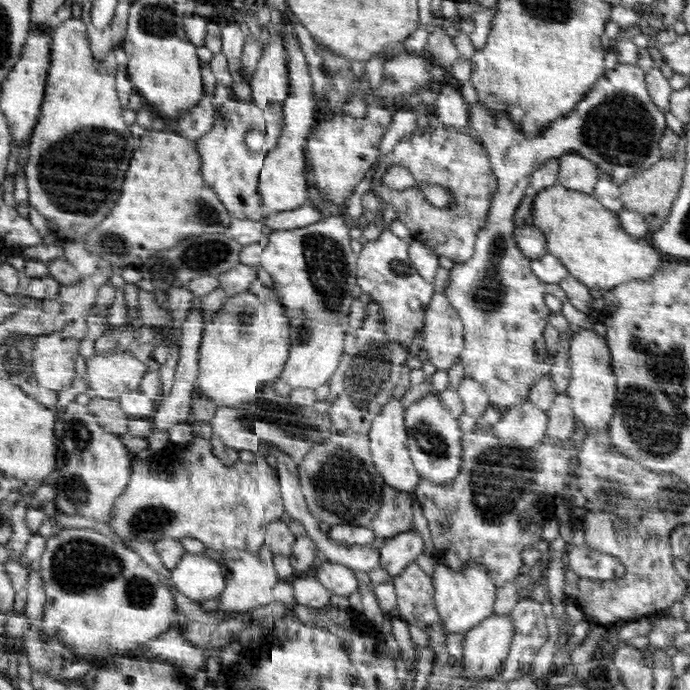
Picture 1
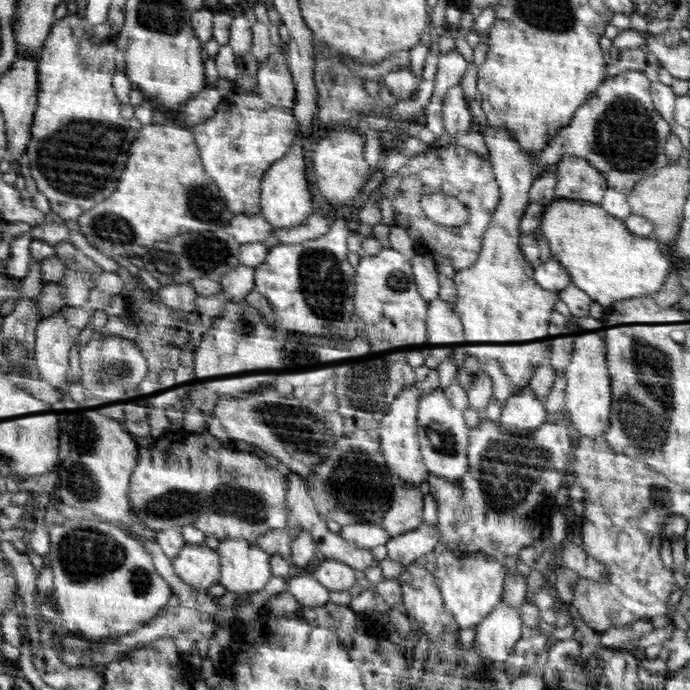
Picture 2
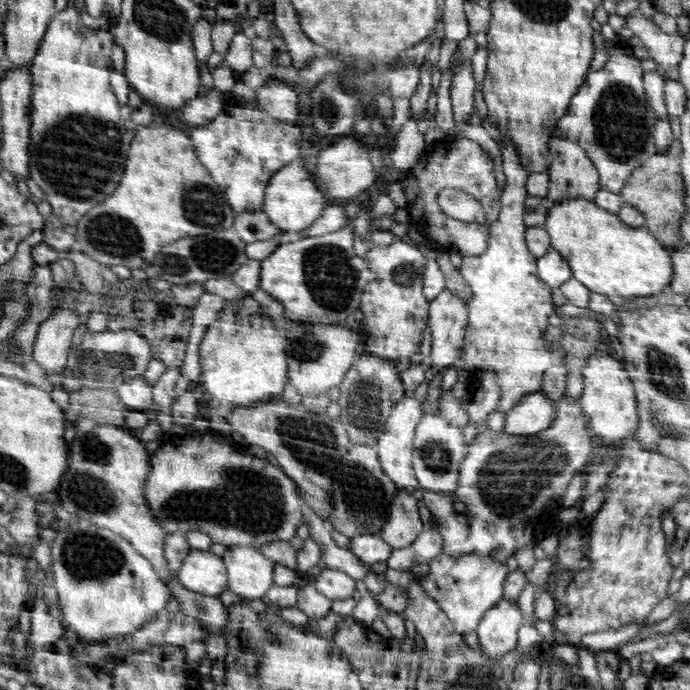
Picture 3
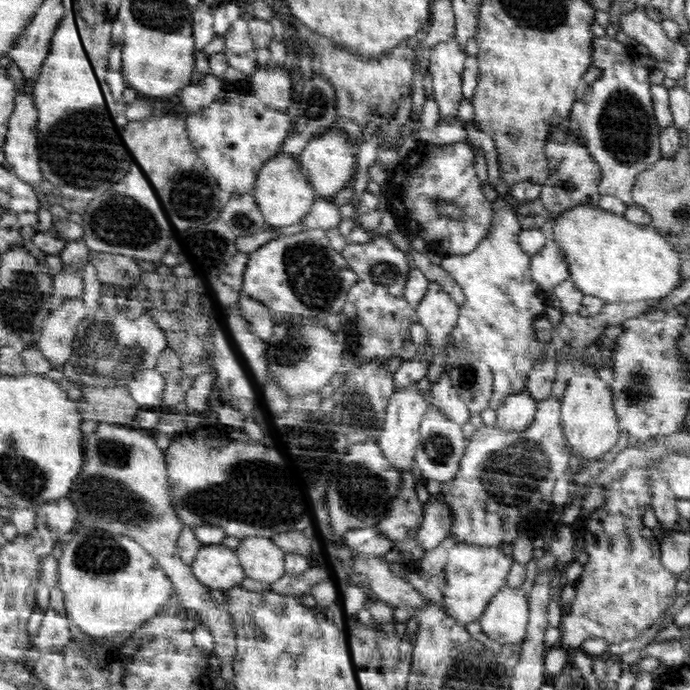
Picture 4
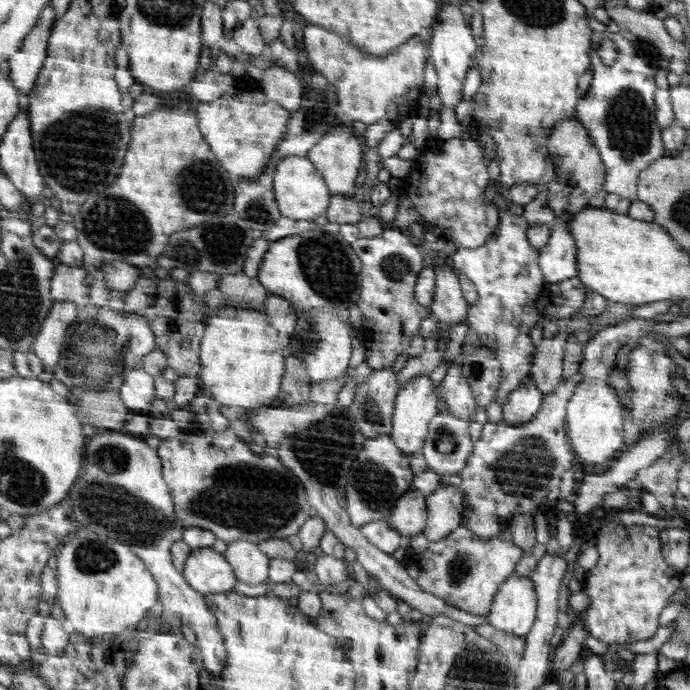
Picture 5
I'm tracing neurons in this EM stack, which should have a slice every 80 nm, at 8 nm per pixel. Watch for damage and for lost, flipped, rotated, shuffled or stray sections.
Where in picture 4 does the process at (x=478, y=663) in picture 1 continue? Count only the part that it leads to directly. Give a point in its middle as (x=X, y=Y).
(x=509, y=622)

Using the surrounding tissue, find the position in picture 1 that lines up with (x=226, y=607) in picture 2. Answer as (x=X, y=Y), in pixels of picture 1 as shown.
(x=230, y=621)

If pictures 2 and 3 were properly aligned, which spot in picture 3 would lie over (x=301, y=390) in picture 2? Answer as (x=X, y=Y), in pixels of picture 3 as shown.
(x=305, y=402)

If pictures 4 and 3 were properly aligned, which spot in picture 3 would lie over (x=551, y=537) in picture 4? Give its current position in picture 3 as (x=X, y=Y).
(x=557, y=533)

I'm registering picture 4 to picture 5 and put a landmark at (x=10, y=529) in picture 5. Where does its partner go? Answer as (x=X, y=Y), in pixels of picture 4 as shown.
(x=15, y=527)

